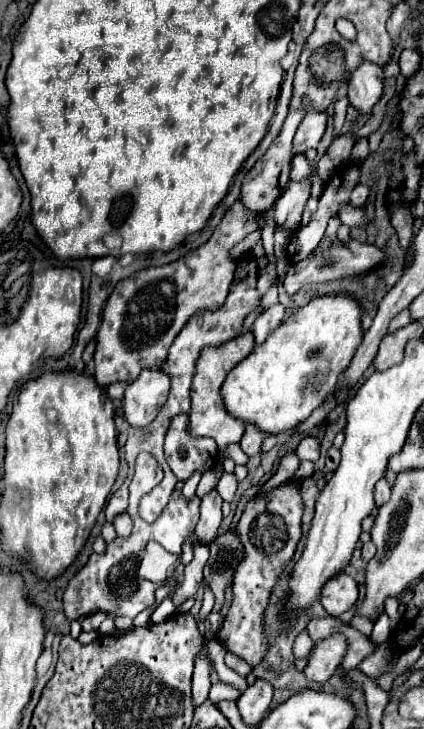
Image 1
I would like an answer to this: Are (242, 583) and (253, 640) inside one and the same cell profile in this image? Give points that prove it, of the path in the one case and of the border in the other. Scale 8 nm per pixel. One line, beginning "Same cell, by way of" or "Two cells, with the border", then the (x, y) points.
Same cell, by way of (257, 627)

